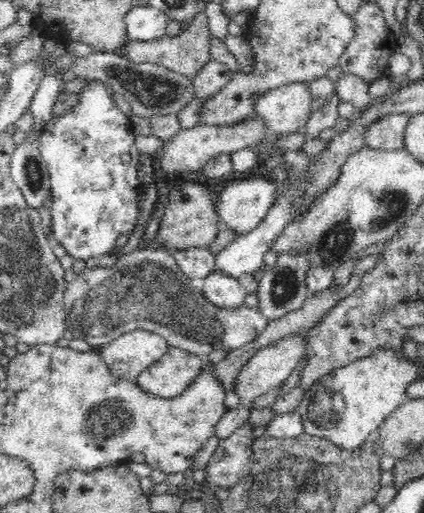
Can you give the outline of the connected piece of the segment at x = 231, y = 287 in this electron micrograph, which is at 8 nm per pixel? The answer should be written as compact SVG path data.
M217 270L201 280L201 289L209 302L227 309L243 305L248 295L239 280Z

